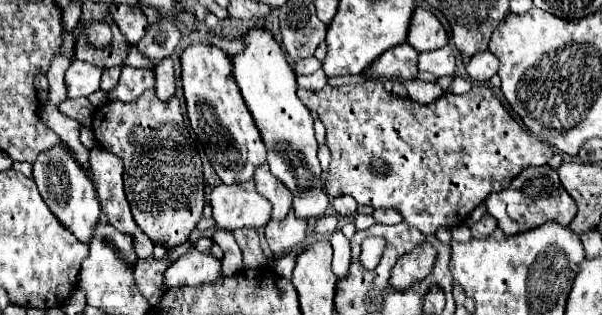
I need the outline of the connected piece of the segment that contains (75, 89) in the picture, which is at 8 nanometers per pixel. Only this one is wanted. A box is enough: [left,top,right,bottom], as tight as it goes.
[65,59,101,97]

